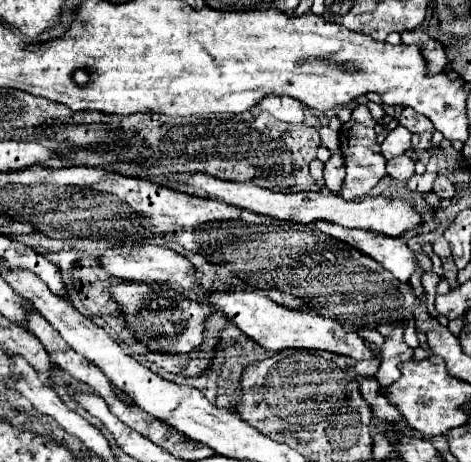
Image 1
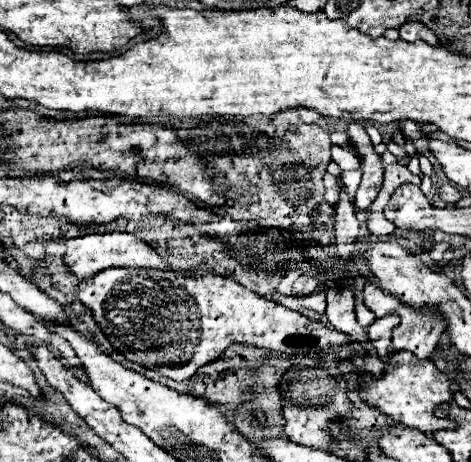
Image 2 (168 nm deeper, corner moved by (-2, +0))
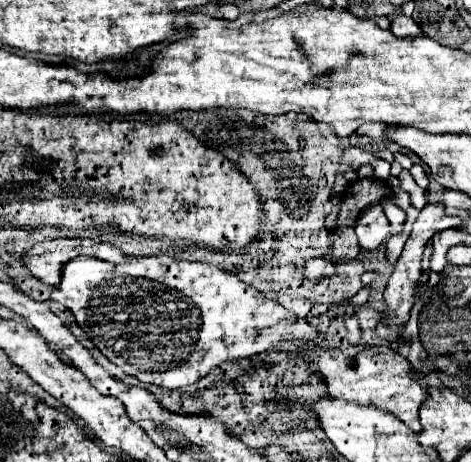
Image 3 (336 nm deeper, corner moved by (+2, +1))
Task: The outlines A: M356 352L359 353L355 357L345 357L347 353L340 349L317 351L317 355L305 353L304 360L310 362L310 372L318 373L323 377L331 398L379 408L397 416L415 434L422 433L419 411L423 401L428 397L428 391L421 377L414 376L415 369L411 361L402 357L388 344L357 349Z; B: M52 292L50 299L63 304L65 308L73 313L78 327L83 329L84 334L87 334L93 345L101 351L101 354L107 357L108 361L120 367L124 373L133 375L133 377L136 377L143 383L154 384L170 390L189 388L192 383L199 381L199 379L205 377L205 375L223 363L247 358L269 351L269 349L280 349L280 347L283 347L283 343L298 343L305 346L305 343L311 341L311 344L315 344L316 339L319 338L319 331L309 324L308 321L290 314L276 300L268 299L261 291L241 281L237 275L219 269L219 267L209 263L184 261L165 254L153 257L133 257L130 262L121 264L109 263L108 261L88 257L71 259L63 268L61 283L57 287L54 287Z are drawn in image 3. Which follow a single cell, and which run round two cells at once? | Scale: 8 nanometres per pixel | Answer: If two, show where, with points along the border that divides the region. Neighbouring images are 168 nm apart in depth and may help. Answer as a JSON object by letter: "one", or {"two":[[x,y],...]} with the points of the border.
{"A":"one","B":"one"}

